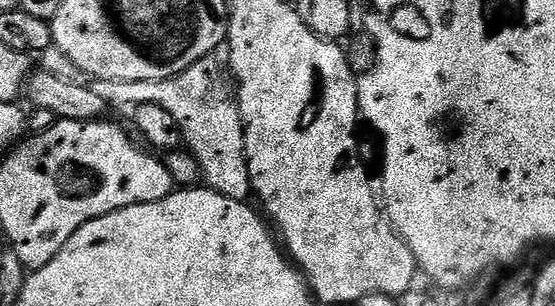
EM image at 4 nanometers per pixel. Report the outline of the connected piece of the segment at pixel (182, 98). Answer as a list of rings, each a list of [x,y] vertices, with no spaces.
[[[212,56],[204,57],[179,75],[167,79],[139,79],[138,81],[116,81],[99,79],[92,82],[95,95],[105,101],[106,106],[139,103],[159,103],[179,123],[183,145],[199,163],[204,184],[227,199],[248,202],[253,193],[253,184],[247,171],[247,147],[245,128],[241,122],[241,111],[234,94],[225,86]]]

